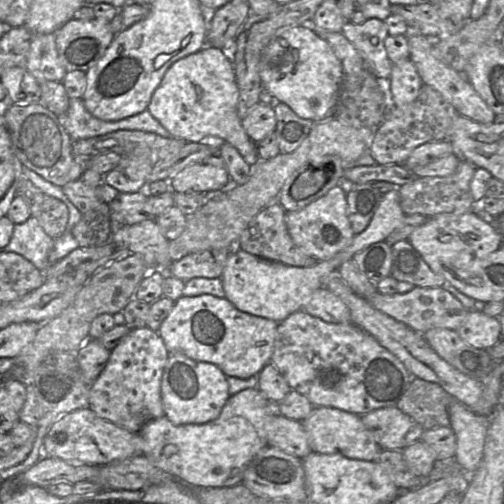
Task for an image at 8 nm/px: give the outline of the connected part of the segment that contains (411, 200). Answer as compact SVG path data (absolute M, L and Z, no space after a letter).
M461 160L455 172L443 177L416 177L398 189L400 206L405 215L421 214L427 217L440 213L462 214L470 211L473 197L470 182L475 169L478 168L468 161Z

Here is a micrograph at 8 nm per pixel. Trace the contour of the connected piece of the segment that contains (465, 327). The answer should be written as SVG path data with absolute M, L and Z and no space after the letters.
M472 309L468 310L465 319L456 331L466 343L477 349L489 349L502 338L497 317Z

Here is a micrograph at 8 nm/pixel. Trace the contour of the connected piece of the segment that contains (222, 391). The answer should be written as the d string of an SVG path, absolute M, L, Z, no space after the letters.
M171 352L166 362L161 397L165 416L175 425L205 424L217 419L230 398L227 376L215 364L194 361L182 352Z

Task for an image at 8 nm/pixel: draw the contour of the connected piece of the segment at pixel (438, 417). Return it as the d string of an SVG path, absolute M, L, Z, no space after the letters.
M413 378L396 407L426 430L450 426L449 407L453 400L438 384Z

